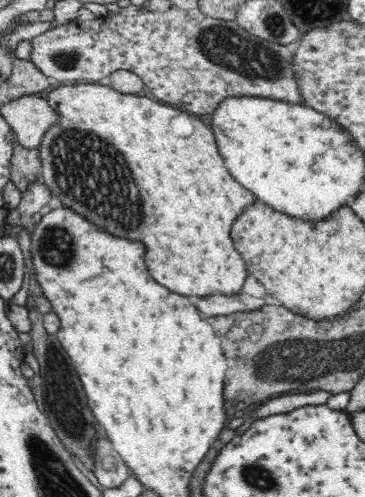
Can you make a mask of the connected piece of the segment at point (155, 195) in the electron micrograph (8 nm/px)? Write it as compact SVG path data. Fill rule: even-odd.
M66 83L51 90L48 96L49 106L62 117L57 125L49 128L39 145L41 177L50 192L60 198L62 205L102 226L106 232L144 242L150 274L168 290L200 298L214 293L226 296L242 293L250 274L232 244L230 230L246 206L254 204L258 198L234 182L224 166L213 131L193 114L149 100L144 94L120 93L107 83L101 86L79 83Z

